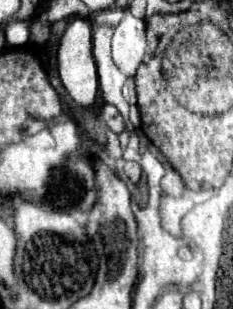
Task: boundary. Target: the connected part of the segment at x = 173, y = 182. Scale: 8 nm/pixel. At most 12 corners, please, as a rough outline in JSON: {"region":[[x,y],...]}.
{"region":[[169,163],[165,168],[163,192],[169,196],[181,196],[181,176]]}

